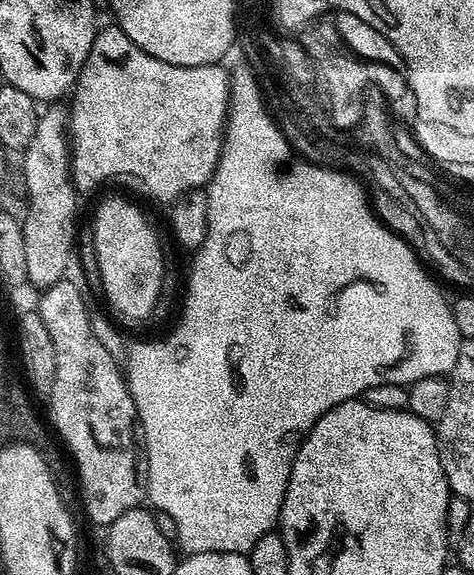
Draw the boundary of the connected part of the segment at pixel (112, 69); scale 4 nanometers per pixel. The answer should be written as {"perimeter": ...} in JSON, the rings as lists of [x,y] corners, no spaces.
{"perimeter":[[[116,27],[98,28],[97,38],[91,43],[91,51],[83,63],[81,73],[77,77],[77,84],[72,90],[73,106],[67,109],[67,128],[71,142],[71,172],[73,183],[78,190],[93,189],[100,181],[105,181],[108,177],[138,177],[143,184],[149,188],[149,193],[153,197],[158,197],[161,201],[172,203],[179,200],[185,193],[192,189],[204,190],[208,186],[209,180],[213,177],[213,172],[217,169],[217,164],[221,158],[221,144],[225,141],[225,122],[229,120],[229,83],[231,80],[230,70],[224,64],[196,65],[195,67],[183,67],[182,65],[172,65],[163,63],[163,59],[155,59],[155,55],[147,55],[127,35],[122,29]]]}

